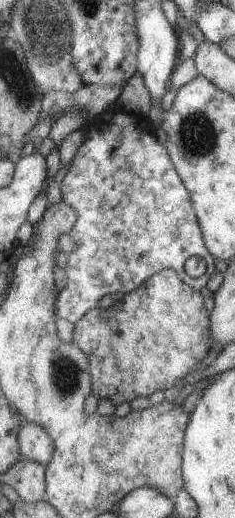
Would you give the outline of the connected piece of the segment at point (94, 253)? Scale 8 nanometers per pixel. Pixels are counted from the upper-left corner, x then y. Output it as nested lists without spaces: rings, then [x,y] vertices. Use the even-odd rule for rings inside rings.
[[[117,103],[109,104],[93,122],[87,124],[83,141],[72,159],[58,185],[62,199],[75,211],[76,220],[68,233],[75,243],[75,249],[67,254],[65,262],[67,282],[63,289],[57,291],[55,298],[57,318],[63,317],[74,324],[84,313],[97,308],[97,301],[103,295],[133,291],[162,269],[172,269],[185,285],[197,291],[206,286],[209,275],[214,271],[214,257],[203,243],[189,193],[175,173],[165,146],[157,140],[148,118],[125,113]],[[191,255],[205,261],[205,272],[198,278],[189,277],[183,270],[185,260]]]

